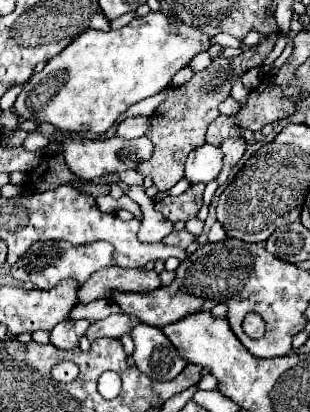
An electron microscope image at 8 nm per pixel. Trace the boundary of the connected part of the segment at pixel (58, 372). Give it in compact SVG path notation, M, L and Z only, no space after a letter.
M60 362L60 364L52 366L52 370L50 370L52 378L56 378L58 382L72 382L72 380L76 380L78 372L80 370L78 370L78 366L74 362Z

